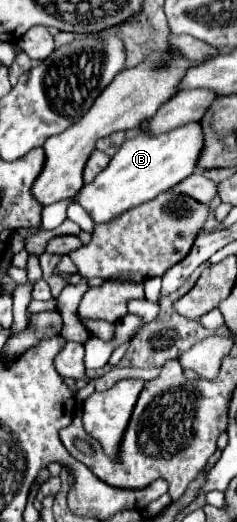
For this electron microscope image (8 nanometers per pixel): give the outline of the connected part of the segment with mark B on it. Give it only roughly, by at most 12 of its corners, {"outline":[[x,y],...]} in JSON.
{"outline":[[200,121],[132,133],[78,193],[108,223],[198,169]]}

